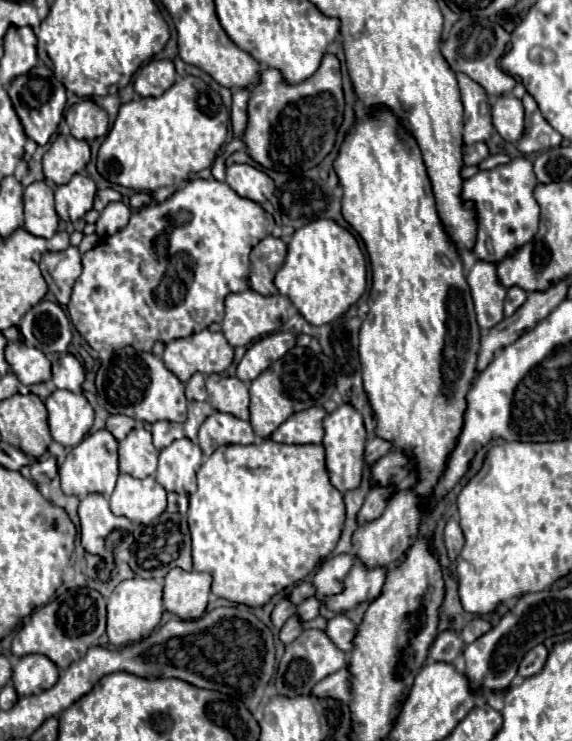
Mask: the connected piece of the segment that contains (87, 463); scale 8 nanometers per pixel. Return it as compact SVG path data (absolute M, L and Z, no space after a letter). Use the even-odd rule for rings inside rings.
M108 430L90 432L78 446L74 446L64 464L60 466L60 484L64 494L72 494L84 498L88 494L104 494L106 498L112 494L118 480L118 442L112 438Z

